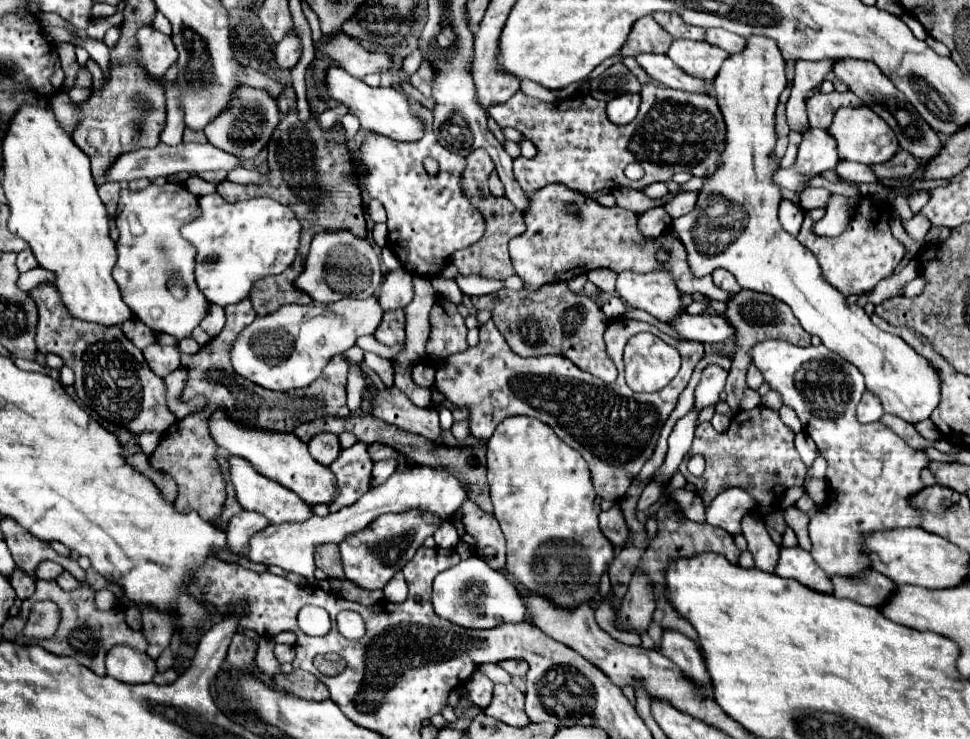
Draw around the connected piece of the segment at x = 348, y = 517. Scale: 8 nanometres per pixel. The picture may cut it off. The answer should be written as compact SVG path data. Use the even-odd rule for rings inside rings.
M415 465L411 469L393 473L383 485L369 489L359 501L355 501L349 507L343 507L337 513L329 513L325 517L313 515L307 519L307 523L281 523L281 525L265 527L263 531L255 533L249 539L245 559L265 559L265 565L283 567L285 571L299 573L307 577L309 583L315 583L313 553L317 545L341 543L345 535L353 535L365 529L373 519L385 513L401 513L401 511L419 509L419 511L435 513L441 519L451 519L465 501L469 501L469 493L451 473L443 473L439 469L431 469L425 465Z

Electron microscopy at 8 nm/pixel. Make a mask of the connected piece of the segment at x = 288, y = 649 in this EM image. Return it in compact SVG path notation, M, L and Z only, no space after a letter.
M276 644L275 645L275 657L280 663L292 662L295 657L295 649L291 645L287 644Z

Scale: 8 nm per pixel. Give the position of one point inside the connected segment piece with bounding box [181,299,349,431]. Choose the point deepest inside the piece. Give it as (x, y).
(211, 374)

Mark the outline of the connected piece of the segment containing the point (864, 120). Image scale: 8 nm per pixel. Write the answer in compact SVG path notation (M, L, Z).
M865 105L857 107L857 109L851 109L851 107L839 109L833 117L829 133L837 139L839 159L843 159L843 161L877 165L877 163L889 161L899 151L899 143L897 143L897 137L893 133L893 129L885 121L881 121L881 117L875 115L875 111L871 111Z

